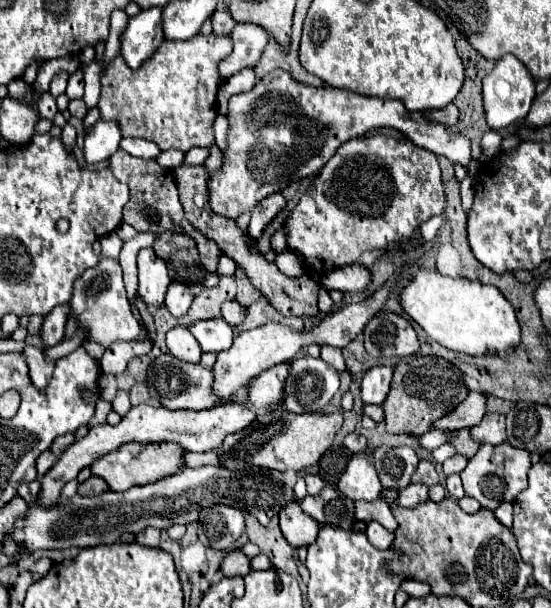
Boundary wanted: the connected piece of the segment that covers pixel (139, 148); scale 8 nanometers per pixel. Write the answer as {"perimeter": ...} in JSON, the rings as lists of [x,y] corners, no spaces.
{"perimeter":[[[122,138],[120,148],[130,156],[138,156],[138,158],[156,158],[160,154],[160,148],[154,142],[146,142],[138,138]]]}

